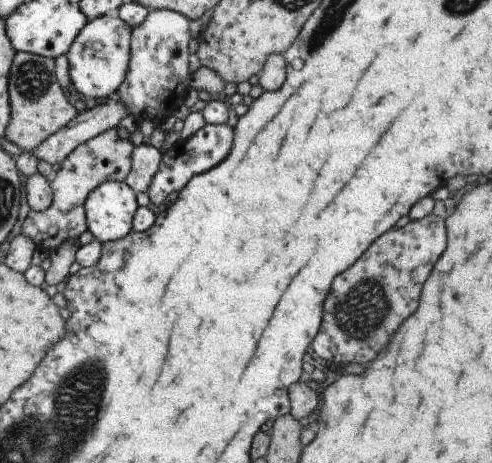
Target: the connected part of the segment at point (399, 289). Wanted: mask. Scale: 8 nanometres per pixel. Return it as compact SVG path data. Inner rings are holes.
M426 216L380 236L360 260L336 276L324 302L324 322L312 342L314 352L338 364L368 364L390 342L398 326L418 308L422 286L446 250L446 228L438 216Z

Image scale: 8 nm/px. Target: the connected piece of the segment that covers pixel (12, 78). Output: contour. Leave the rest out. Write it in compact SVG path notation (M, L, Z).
M17 52L13 58L9 76L11 119L5 130L5 138L24 151L34 151L79 113L56 79L54 61L25 52Z

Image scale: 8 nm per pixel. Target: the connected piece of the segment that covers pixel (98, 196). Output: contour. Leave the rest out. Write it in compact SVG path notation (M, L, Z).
M106 181L86 197L84 208L87 228L101 244L126 236L132 217L139 207L137 193L126 182Z

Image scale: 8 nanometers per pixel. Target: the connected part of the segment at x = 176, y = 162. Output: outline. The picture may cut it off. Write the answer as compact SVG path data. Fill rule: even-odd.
M222 123L221 125L206 124L190 138L180 138L176 141L161 154L158 172L147 190L151 202L158 206L164 204L172 192L180 192L193 176L204 174L210 168L214 168L216 164L220 164L228 156L230 148L232 148L232 140L234 140L232 127L227 123Z

